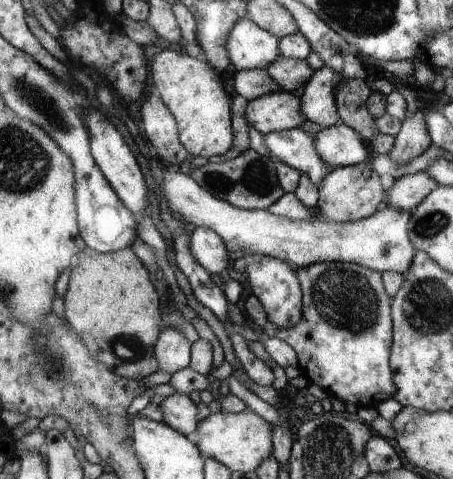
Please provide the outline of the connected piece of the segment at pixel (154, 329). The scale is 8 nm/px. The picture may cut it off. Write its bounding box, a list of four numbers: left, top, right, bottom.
[64,248,160,381]

